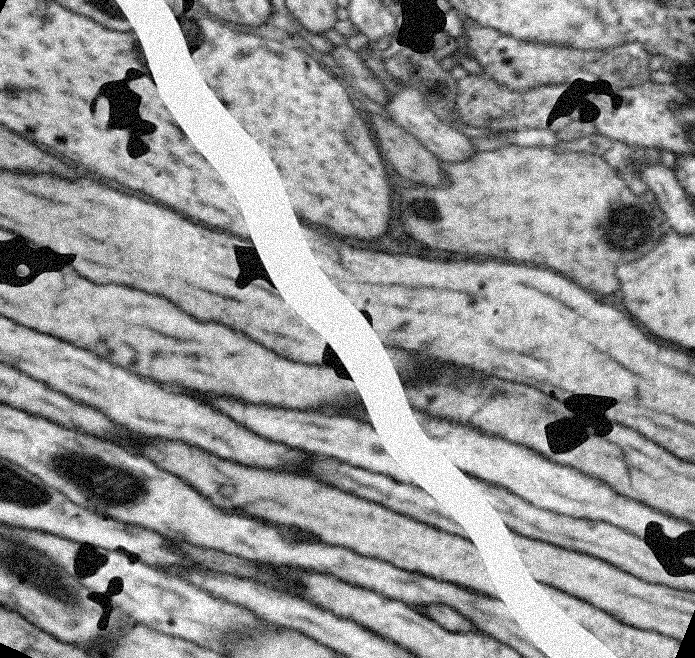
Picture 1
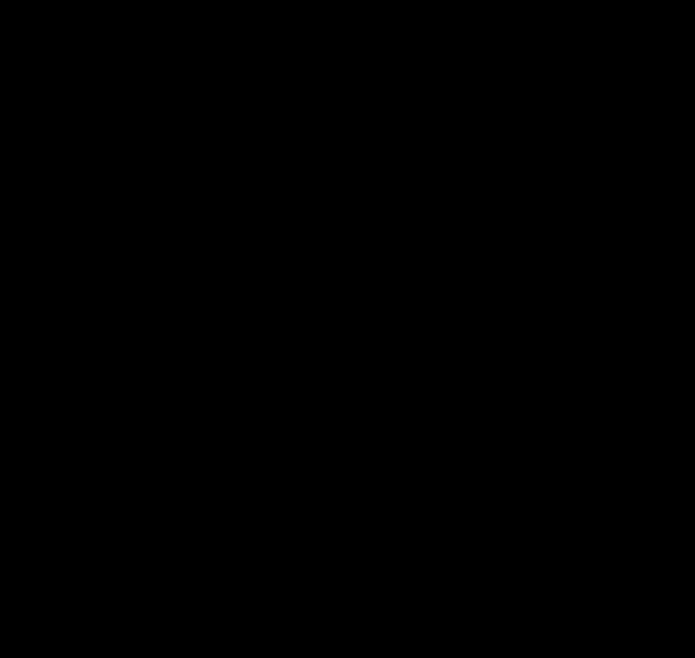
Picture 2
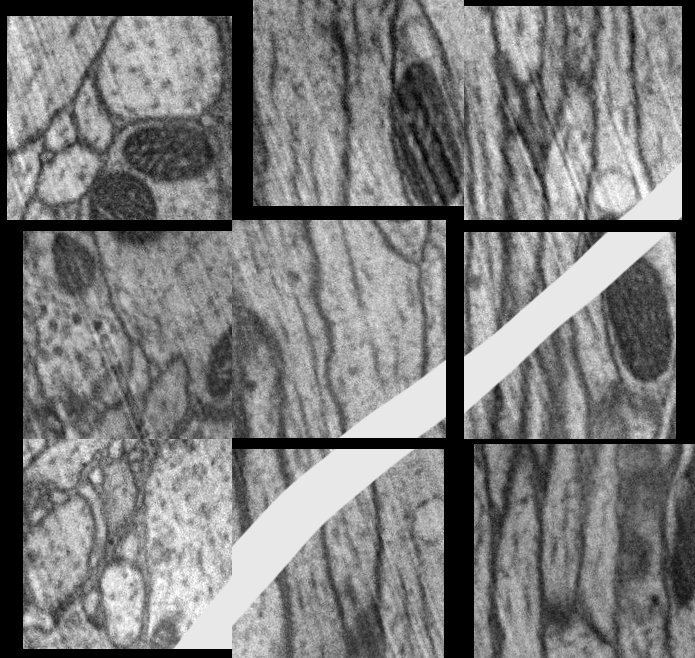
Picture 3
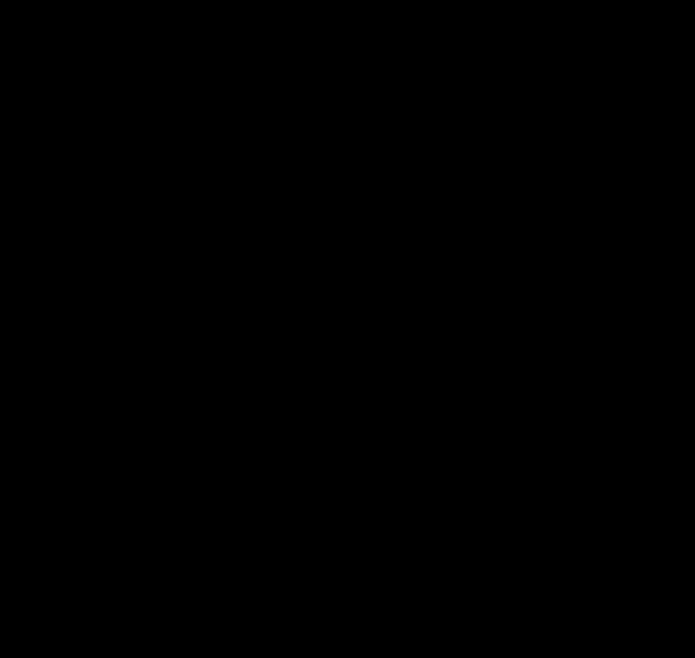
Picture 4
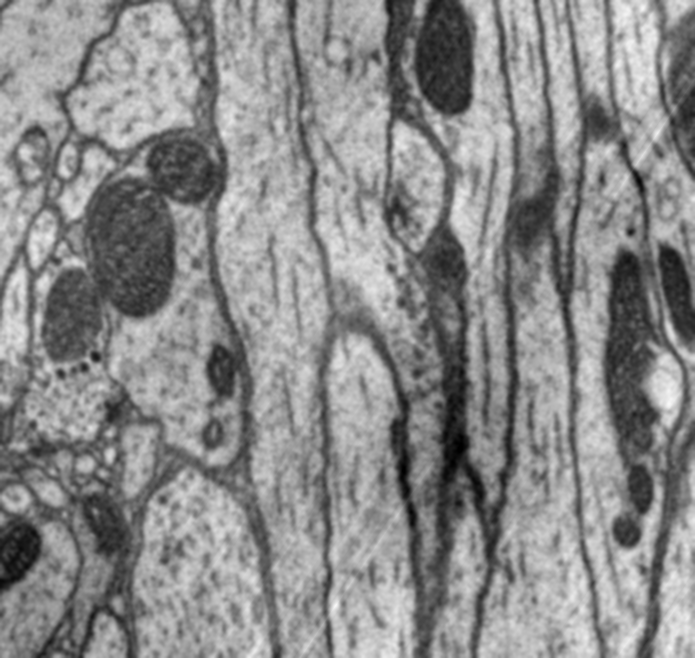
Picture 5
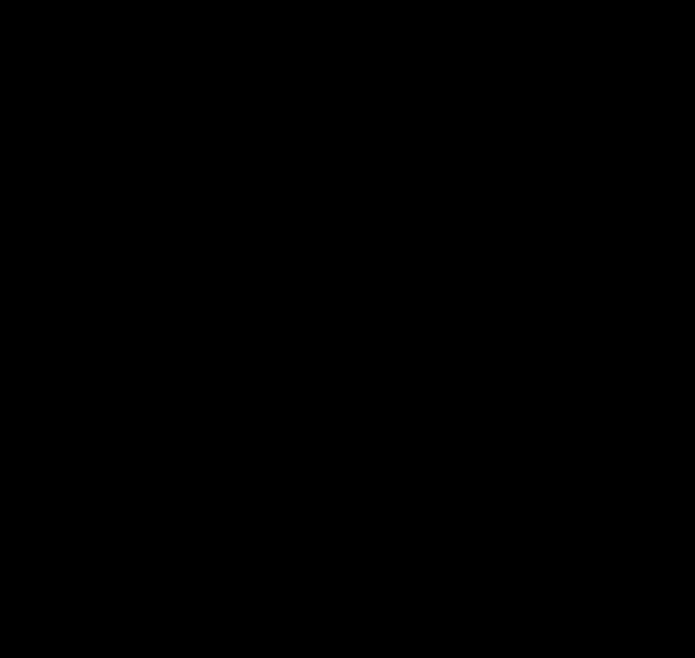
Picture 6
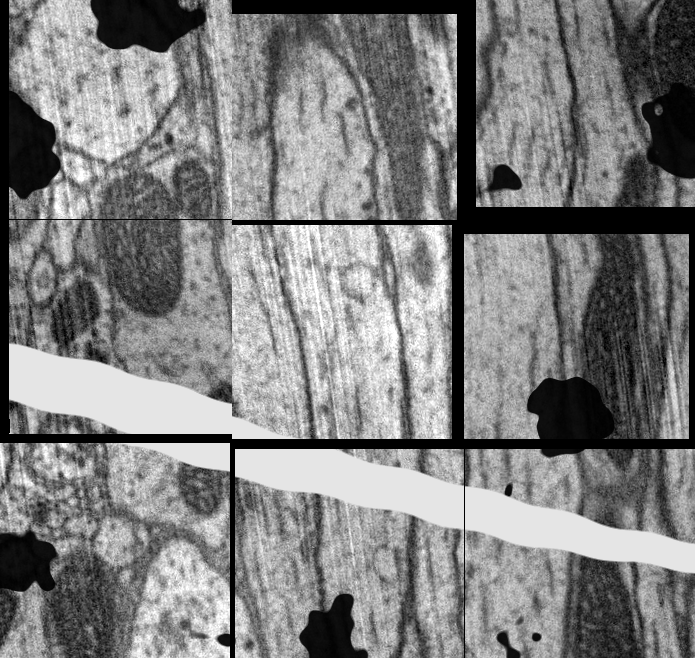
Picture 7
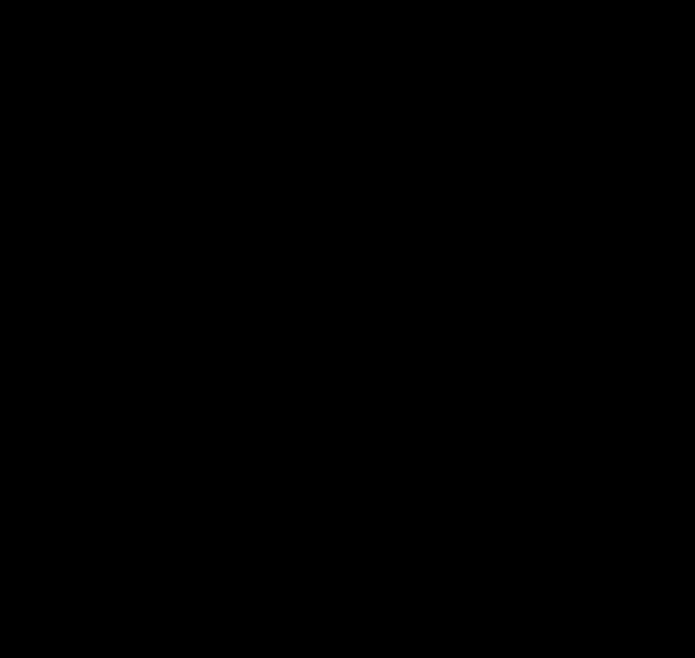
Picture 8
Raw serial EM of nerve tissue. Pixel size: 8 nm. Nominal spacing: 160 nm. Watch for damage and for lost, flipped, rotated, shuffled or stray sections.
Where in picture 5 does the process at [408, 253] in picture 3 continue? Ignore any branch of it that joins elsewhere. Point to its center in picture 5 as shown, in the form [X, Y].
[418, 174]

